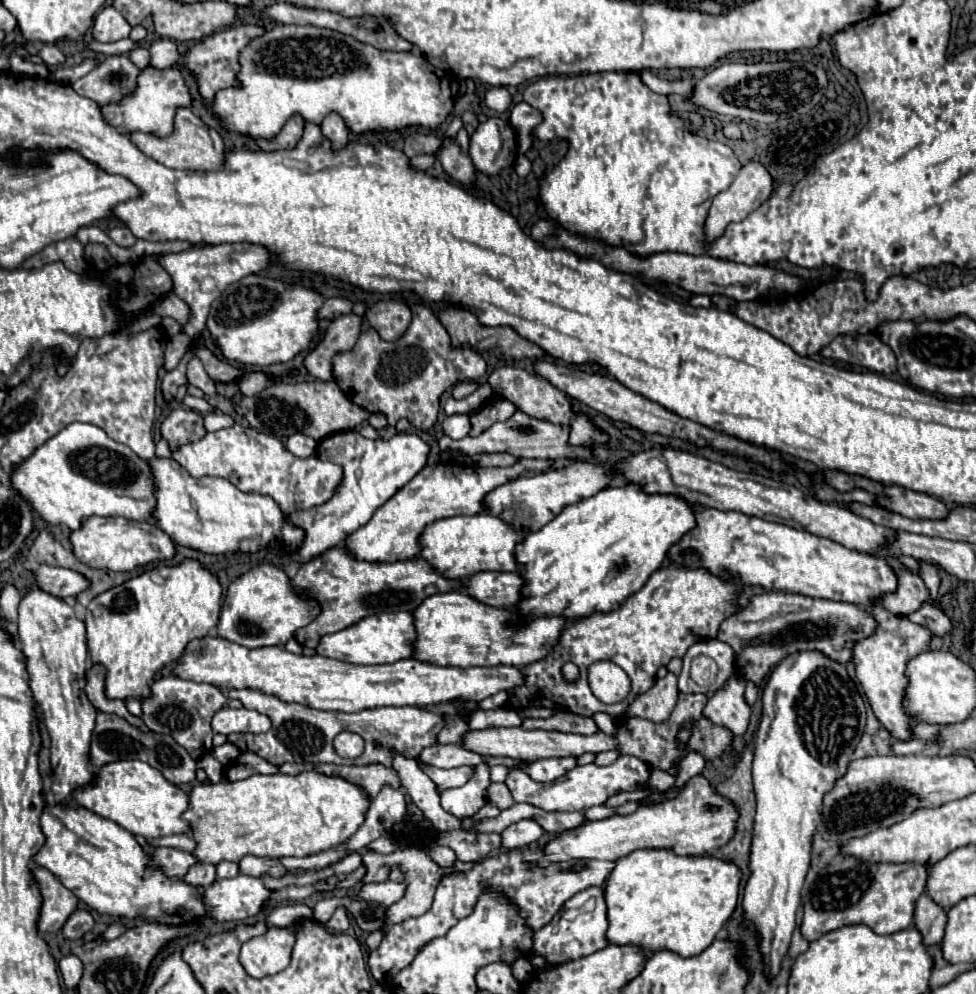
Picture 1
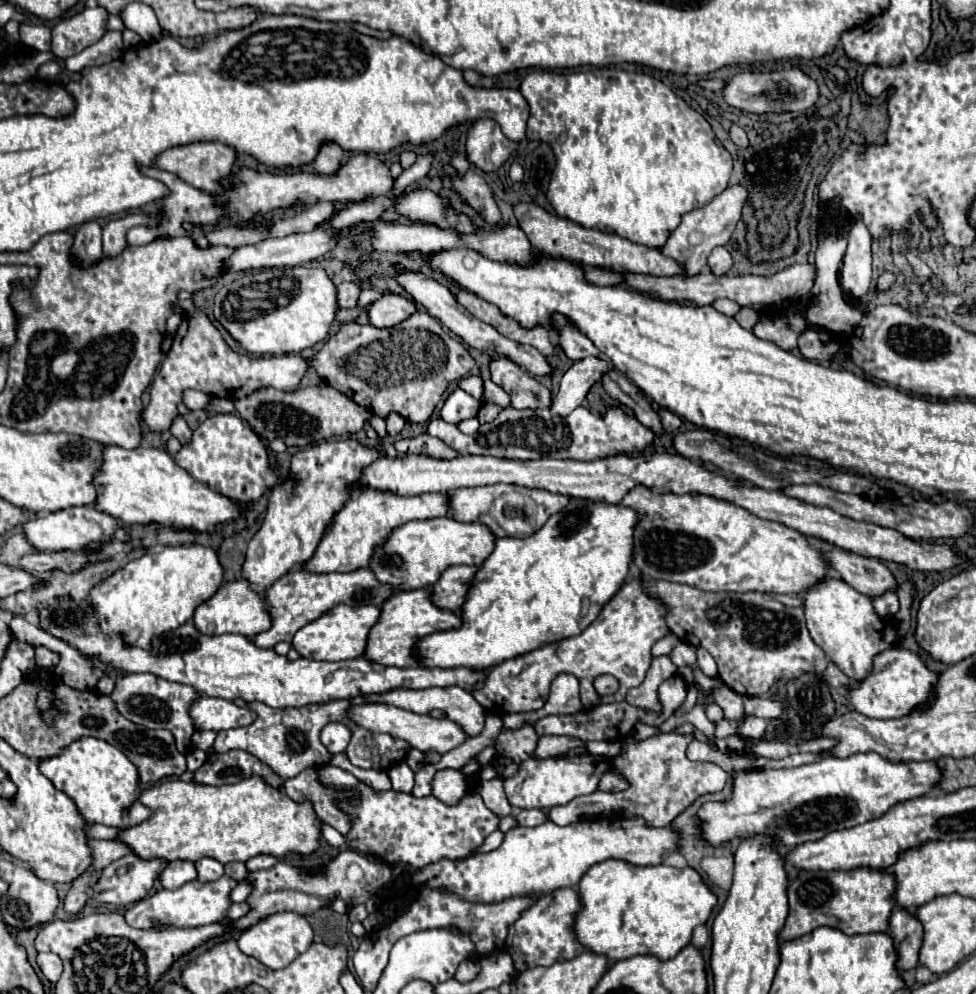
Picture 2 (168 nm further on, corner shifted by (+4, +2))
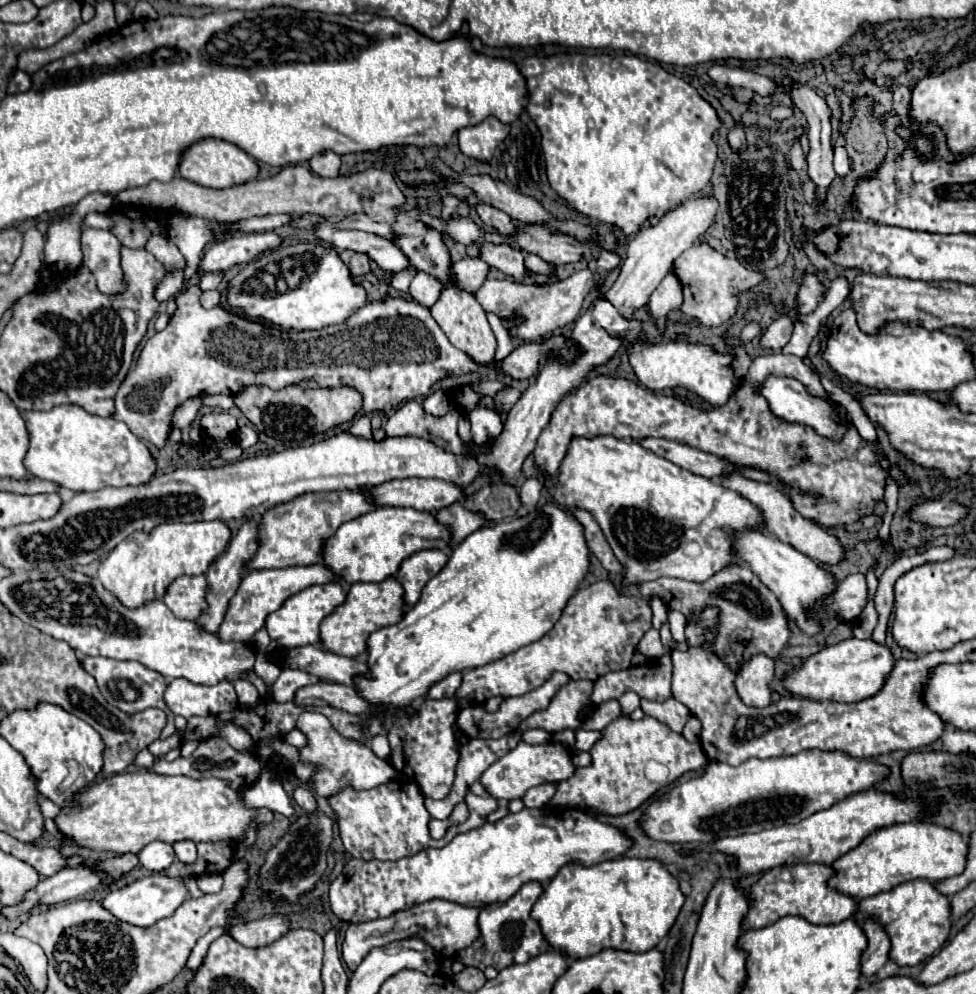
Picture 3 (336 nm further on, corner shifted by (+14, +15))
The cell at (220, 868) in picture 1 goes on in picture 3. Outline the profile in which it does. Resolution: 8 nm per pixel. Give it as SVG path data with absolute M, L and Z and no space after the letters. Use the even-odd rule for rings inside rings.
M176 841L172 845L172 849L182 863L194 863L196 861L196 843L194 841Z

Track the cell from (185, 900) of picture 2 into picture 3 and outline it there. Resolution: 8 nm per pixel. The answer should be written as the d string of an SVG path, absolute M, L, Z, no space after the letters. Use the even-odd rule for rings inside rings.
M156 873L156 875L144 877L140 881L134 881L132 885L126 885L122 889L110 891L104 897L102 905L116 919L120 919L124 923L130 923L130 925L136 925L136 927L150 927L158 919L170 917L186 899L188 899L188 891L186 891L186 887L182 885L182 881L178 877L166 877L162 873Z

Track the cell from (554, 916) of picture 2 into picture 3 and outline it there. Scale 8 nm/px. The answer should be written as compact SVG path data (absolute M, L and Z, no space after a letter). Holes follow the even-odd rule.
M526 883L508 901L482 907L480 915L478 915L480 935L468 949L462 949L460 953L456 953L456 961L470 965L470 967L478 967L478 969L494 967L500 971L514 963L526 963L528 959L540 955L542 951L552 949L544 941L544 937L540 933L540 925L530 917L530 909L536 903L536 899L540 897L540 893L542 893L540 883Z

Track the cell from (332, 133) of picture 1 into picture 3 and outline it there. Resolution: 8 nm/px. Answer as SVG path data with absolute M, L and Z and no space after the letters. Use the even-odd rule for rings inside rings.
M324 153L310 159L310 169L320 177L338 177L340 157L336 153Z

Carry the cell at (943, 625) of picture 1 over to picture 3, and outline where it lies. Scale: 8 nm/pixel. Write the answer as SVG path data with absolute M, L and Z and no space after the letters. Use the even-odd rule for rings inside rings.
M856 573L840 581L840 585L822 601L822 609L846 621L854 621L864 609L864 603L866 603L866 577L862 573Z

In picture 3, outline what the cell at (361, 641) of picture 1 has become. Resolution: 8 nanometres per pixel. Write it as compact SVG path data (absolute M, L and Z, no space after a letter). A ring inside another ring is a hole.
M326 583L326 585L310 585L300 593L294 593L284 601L276 613L268 615L264 623L272 641L280 643L282 647L300 647L300 645L316 645L320 641L320 621L330 615L346 597L346 589L340 583Z

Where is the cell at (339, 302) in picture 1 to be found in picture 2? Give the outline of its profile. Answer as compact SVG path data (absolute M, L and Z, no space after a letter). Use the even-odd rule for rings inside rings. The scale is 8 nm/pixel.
M342 282L338 286L338 306L340 308L356 308L360 288L352 282Z

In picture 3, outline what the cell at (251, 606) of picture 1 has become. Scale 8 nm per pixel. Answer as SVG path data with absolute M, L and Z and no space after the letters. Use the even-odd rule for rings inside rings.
M182 575L176 581L172 581L172 585L168 585L164 603L168 605L168 609L172 609L176 617L196 621L206 609L206 589L208 583L204 575Z

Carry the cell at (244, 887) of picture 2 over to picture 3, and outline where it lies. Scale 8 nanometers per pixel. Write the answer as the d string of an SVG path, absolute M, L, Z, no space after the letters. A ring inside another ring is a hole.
M204 875L198 879L202 893L218 893L222 889L222 875Z

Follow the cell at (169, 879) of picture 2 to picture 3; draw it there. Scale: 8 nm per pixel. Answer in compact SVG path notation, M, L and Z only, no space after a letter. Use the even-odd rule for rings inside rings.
M152 841L138 853L142 867L148 871L156 871L156 873L164 871L174 861L174 857L176 855L172 851L172 845L162 843L162 841Z

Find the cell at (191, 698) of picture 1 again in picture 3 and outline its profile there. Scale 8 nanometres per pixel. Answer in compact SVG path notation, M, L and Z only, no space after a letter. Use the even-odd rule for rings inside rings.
M82 657L80 665L82 665L84 671L88 671L96 679L102 697L112 707L118 707L118 709L122 709L124 713L130 713L130 715L140 713L148 707L158 707L168 715L168 725L162 731L162 739L168 739L176 731L174 713L166 707L164 697L162 697L162 693L166 689L166 683L164 683L164 677L160 673L146 669L138 661L116 661L116 659L108 659L108 657Z

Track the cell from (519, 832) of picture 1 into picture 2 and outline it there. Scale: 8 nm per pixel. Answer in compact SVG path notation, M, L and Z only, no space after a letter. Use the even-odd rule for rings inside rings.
M522 810L520 814L516 814L516 822L518 826L524 826L524 828L534 828L534 826L540 826L542 822L546 822L546 814L544 810Z

